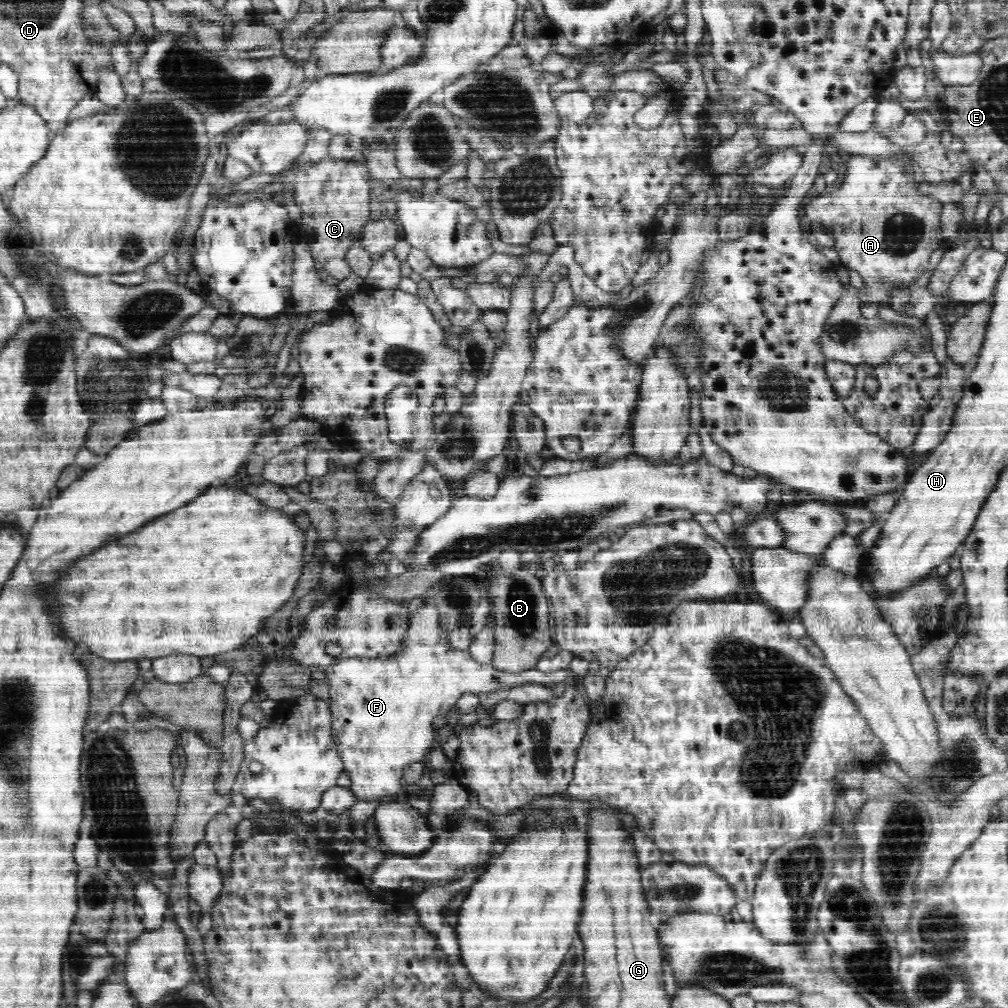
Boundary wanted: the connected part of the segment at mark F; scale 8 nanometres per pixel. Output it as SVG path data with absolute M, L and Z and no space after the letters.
M426 603L422 607L418 607L414 614L411 616L411 628L410 628L410 640L408 640L410 647L408 647L408 652L404 652L399 659L396 660L366 660L366 659L346 659L342 660L334 666L330 667L328 670L323 670L324 673L327 674L329 682L329 691L331 694L331 701L329 702L330 711L332 711L332 720L335 735L337 736L337 751L340 753L340 756L343 760L343 772L346 772L350 777L350 781L352 781L352 786L349 788L354 795L354 799L356 802L377 802L380 804L382 802L390 801L391 796L394 796L396 792L400 792L400 788L402 787L402 781L404 781L404 774L406 767L412 762L422 761L424 756L431 751L432 748L436 746L434 744L434 738L436 738L436 731L434 731L434 718L435 717L444 717L447 713L455 706L457 700L466 696L468 692L494 692L496 690L504 690L507 688L512 688L513 686L520 686L526 683L534 683L534 684L546 684L552 685L553 687L560 683L564 682L567 678L568 669L560 668L560 670L556 670L556 672L552 673L542 673L538 669L528 670L520 673L512 673L512 672L503 672L497 670L496 667L492 667L491 665L482 665L478 662L475 662L470 655L469 650L466 651L458 651L453 652L447 648L447 636L448 633L442 630L439 621L439 610L437 604L434 603Z

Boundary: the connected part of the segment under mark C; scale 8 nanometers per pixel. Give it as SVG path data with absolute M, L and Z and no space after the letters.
M330 159L319 161L308 172L298 170L276 178L274 182L286 182L296 192L296 202L302 208L302 224L310 237L311 255L319 269L336 279L345 279L351 272L347 254L363 233L366 223L371 220L372 192L371 179L364 167Z

